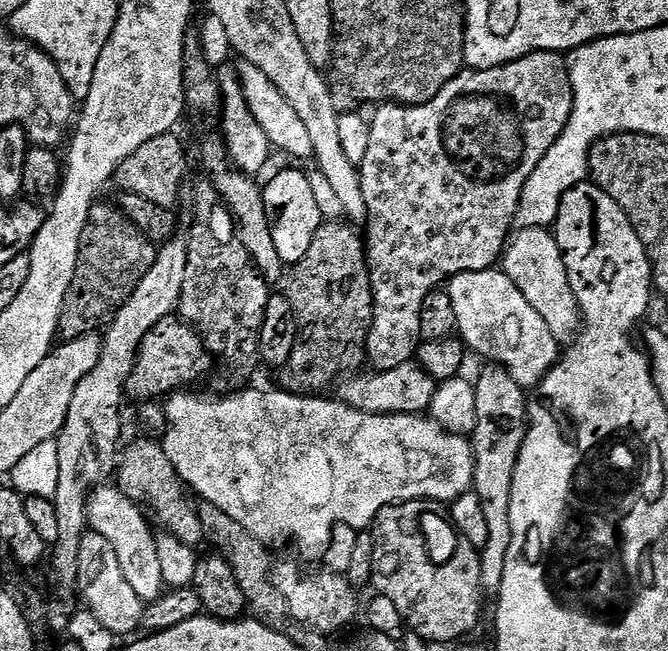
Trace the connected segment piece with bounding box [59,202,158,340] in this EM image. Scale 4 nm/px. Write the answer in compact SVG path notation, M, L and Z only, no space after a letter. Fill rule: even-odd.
M97 202L93 204L88 224L82 230L80 249L78 250L78 266L74 270L74 278L70 282L70 290L66 294L66 302L60 315L59 335L64 340L73 340L79 336L95 333L97 331L95 328L100 323L103 325L105 322L111 321L117 310L130 299L138 282L142 282L146 270L150 270L150 266L154 266L157 251L157 245L142 229L135 227L132 219L125 216L115 203Z

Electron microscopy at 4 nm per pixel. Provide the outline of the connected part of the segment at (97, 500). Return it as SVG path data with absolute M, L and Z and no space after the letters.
M100 486L93 491L88 502L88 520L91 527L114 546L118 554L118 563L125 578L133 586L138 598L145 602L159 599L166 592L162 578L162 565L158 563L156 536L143 516L141 505L132 500L119 487L104 488Z

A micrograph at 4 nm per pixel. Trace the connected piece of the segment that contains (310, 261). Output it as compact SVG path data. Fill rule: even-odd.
M324 222L316 232L314 242L310 242L310 250L306 250L306 258L302 258L297 264L291 265L287 269L286 275L282 281L283 295L287 296L288 301L294 306L296 311L296 321L300 324L300 334L294 346L294 354L290 354L288 363L279 369L280 376L279 387L285 392L293 392L295 396L320 396L332 383L335 385L341 378L347 377L349 374L355 373L356 368L366 360L366 345L368 343L368 332L372 329L372 276L368 273L368 253L366 251L365 241L356 232L357 229L348 222Z

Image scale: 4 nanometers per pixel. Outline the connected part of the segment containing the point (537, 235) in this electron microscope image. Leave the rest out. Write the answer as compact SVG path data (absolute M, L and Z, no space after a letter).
M519 229L511 237L508 247L504 249L502 270L511 278L514 286L522 290L526 302L530 302L530 306L534 306L534 310L542 314L542 322L550 326L557 340L568 342L579 333L582 327L580 306L570 286L564 251L560 249L555 235L549 229Z

